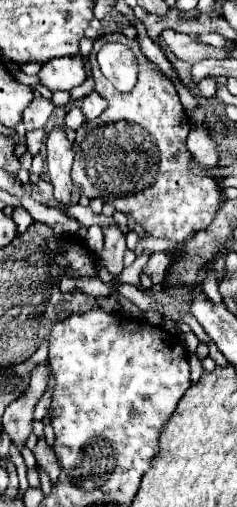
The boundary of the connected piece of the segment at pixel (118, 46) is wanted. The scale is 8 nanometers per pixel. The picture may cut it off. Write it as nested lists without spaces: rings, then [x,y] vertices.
[[[106,43],[98,53],[98,63],[106,79],[120,91],[130,91],[136,85],[138,63],[130,47],[122,43]]]

